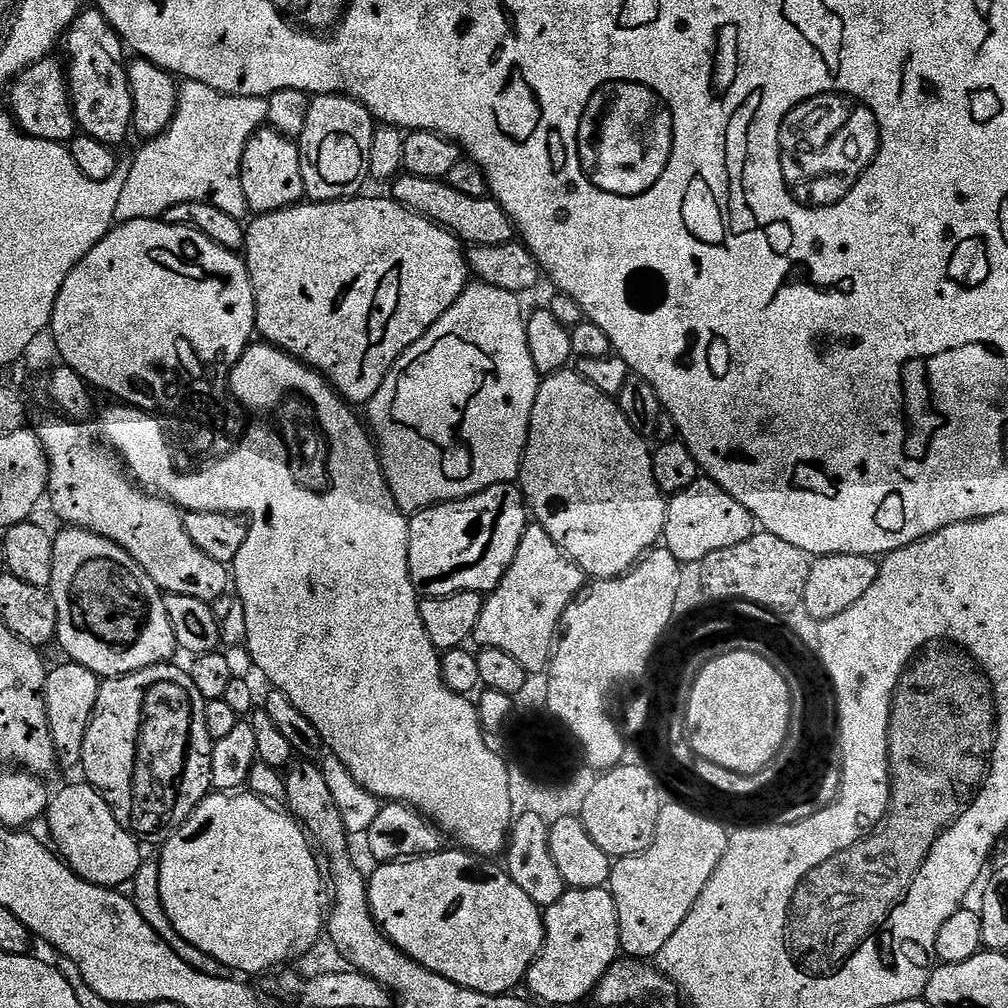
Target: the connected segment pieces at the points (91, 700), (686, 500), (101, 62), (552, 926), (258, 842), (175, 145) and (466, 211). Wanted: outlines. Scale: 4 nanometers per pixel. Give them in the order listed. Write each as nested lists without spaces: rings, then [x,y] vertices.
[[[63,662],[44,677],[44,701],[46,718],[50,722],[50,734],[56,744],[58,764],[63,768],[76,768],[80,762],[80,751],[86,742],[86,730],[92,721],[94,706],[98,702],[98,690],[102,683],[86,666]]]
[[[701,478],[668,500],[662,544],[681,566],[696,566],[714,554],[714,550],[726,550],[738,546],[738,542],[746,542],[757,528],[756,521],[742,502],[734,502],[734,498],[713,480]]]
[[[88,6],[69,26],[62,48],[68,51],[68,60],[66,59],[68,95],[72,97],[72,112],[76,116],[79,131],[90,138],[98,138],[98,142],[103,144],[120,146],[127,138],[128,132],[130,136],[132,128],[132,88],[128,84],[124,41],[110,26],[108,19],[100,13],[99,8]]]
[[[607,887],[565,891],[554,906],[543,909],[544,945],[530,966],[526,988],[544,1004],[576,1004],[595,993],[600,979],[621,955],[620,923]]]
[[[210,794],[192,811],[190,818],[183,826],[176,829],[163,841],[162,847],[164,849],[158,853],[160,893],[162,894],[162,906],[174,930],[178,930],[178,934],[182,934],[182,938],[190,942],[190,946],[202,950],[202,954],[210,954],[210,958],[218,958],[218,962],[231,968],[233,973],[264,971],[267,973],[269,970],[279,969],[287,965],[284,964],[287,960],[299,961],[306,954],[307,949],[314,947],[322,939],[322,933],[326,928],[326,876],[322,871],[321,861],[314,851],[313,841],[301,828],[300,821],[289,815],[287,811],[269,804],[267,800],[259,800],[258,797],[251,794]]]
[[[189,80],[181,83],[176,97],[176,113],[170,126],[161,136],[151,137],[145,143],[148,145],[133,158],[132,164],[127,165],[128,177],[118,198],[115,223],[155,220],[163,217],[170,206],[178,206],[182,202],[206,202],[210,206],[218,206],[218,210],[230,214],[230,218],[247,221],[250,213],[246,194],[242,194],[240,177],[242,154],[255,132],[267,124],[268,102],[263,96],[227,96],[202,82]]]
[[[407,174],[397,175],[391,181],[391,199],[404,208],[409,208],[414,214],[426,218],[444,228],[447,232],[456,235],[456,239],[468,246],[498,246],[511,244],[514,240],[514,227],[506,210],[493,200],[491,195],[482,198],[470,198],[454,186],[448,184],[447,179],[435,180],[434,178],[418,178]]]

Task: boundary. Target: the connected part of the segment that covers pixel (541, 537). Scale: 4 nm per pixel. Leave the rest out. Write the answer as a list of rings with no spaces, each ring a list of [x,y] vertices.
[[[529,523],[522,534],[522,542],[518,542],[518,554],[514,554],[514,562],[510,562],[506,574],[500,579],[500,585],[484,601],[484,609],[474,633],[475,643],[478,642],[480,648],[493,648],[510,654],[510,658],[516,659],[529,674],[543,673],[552,658],[558,629],[566,610],[585,584],[584,571],[556,545],[554,538],[550,538],[550,534],[546,534],[540,524]]]

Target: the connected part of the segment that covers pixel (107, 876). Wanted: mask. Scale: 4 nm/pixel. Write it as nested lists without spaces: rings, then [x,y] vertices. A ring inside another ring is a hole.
[[[87,782],[79,783],[66,785],[57,796],[55,793],[48,801],[46,821],[55,851],[86,882],[113,890],[131,885],[140,869],[141,841],[126,831],[118,818],[114,818],[110,806],[96,788]]]

